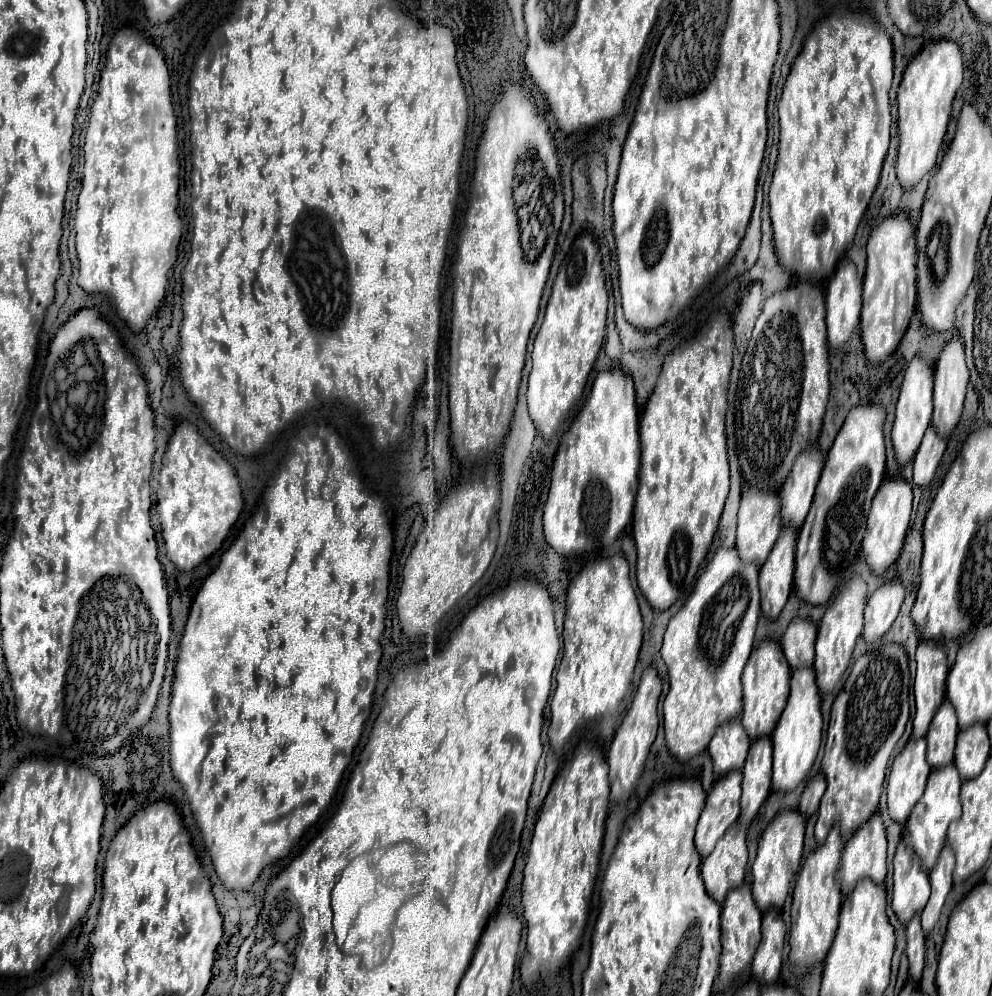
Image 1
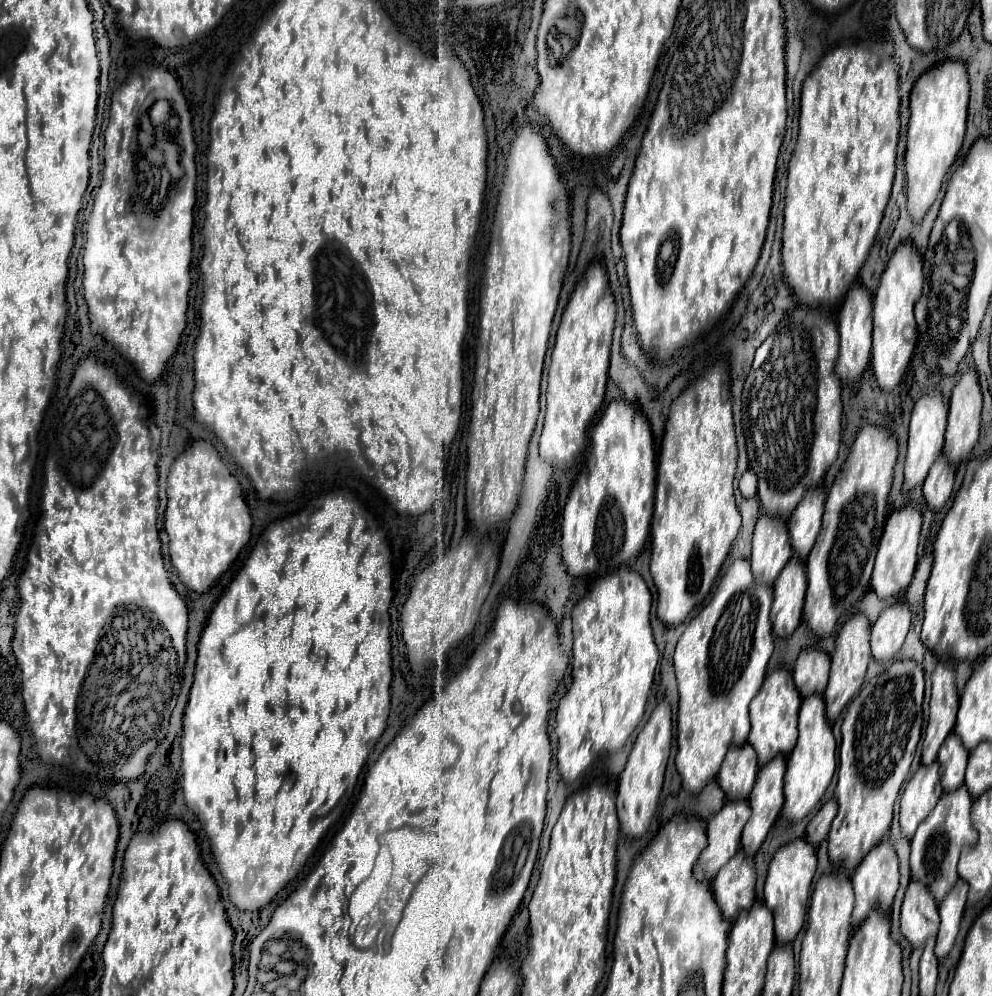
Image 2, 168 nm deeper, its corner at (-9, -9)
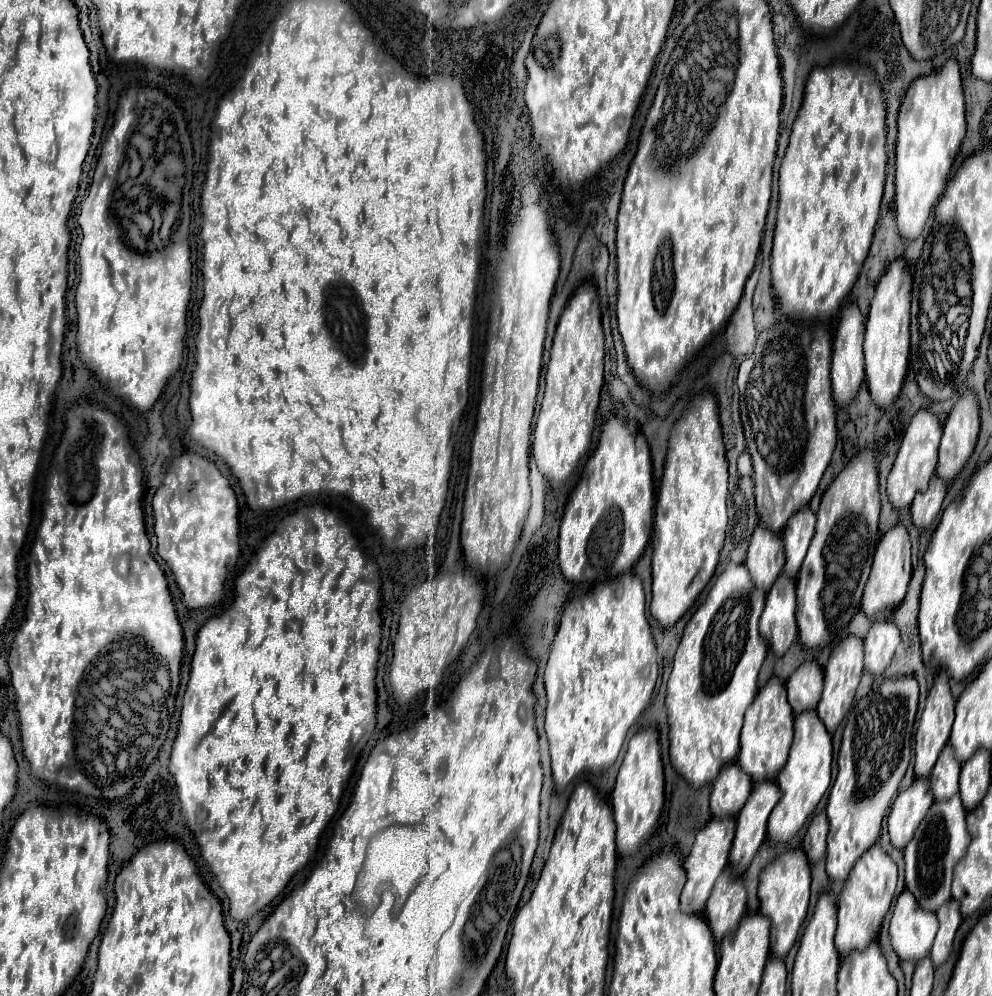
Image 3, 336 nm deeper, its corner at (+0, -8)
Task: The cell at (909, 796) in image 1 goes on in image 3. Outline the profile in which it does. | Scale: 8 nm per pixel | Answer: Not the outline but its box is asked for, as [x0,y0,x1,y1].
[887,778,933,850]

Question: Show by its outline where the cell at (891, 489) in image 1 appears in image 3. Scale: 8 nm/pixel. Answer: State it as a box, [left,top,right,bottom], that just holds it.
[861,524,911,616]

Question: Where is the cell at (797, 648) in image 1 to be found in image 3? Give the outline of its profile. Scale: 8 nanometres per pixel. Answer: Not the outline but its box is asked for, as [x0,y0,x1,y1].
[785,660,823,714]

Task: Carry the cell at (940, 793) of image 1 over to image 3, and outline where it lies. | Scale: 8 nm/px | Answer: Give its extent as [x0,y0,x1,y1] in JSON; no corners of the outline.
[903,794,971,912]

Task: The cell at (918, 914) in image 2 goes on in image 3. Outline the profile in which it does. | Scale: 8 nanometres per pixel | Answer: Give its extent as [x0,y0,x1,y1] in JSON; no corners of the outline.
[891,890,937,960]

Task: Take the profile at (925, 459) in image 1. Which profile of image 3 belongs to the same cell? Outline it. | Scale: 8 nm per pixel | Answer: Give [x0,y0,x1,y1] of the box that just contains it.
[911,474,947,528]

